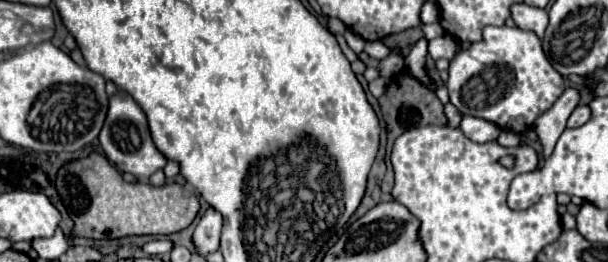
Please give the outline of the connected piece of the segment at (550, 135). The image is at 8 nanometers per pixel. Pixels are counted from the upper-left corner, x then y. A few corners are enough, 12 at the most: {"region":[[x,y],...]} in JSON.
{"region":[[575,89],[535,121],[543,159],[551,155],[559,135],[567,127],[571,111],[579,105]]}

